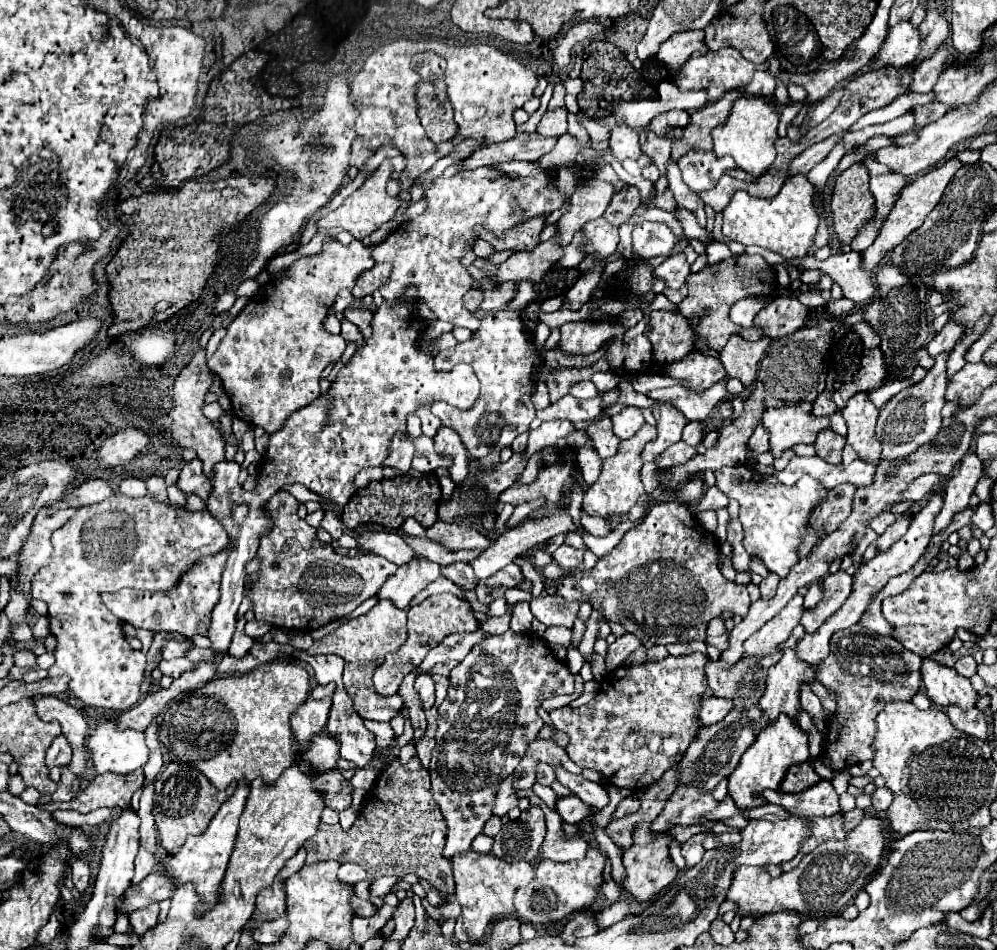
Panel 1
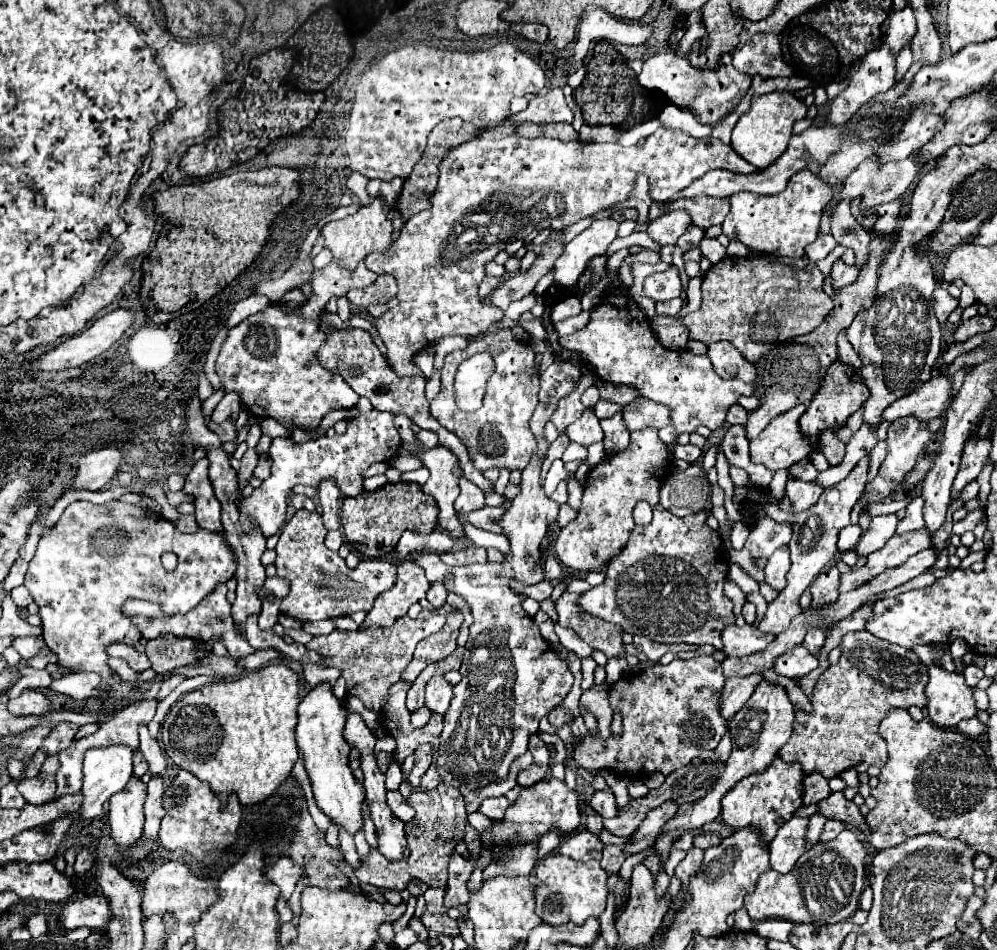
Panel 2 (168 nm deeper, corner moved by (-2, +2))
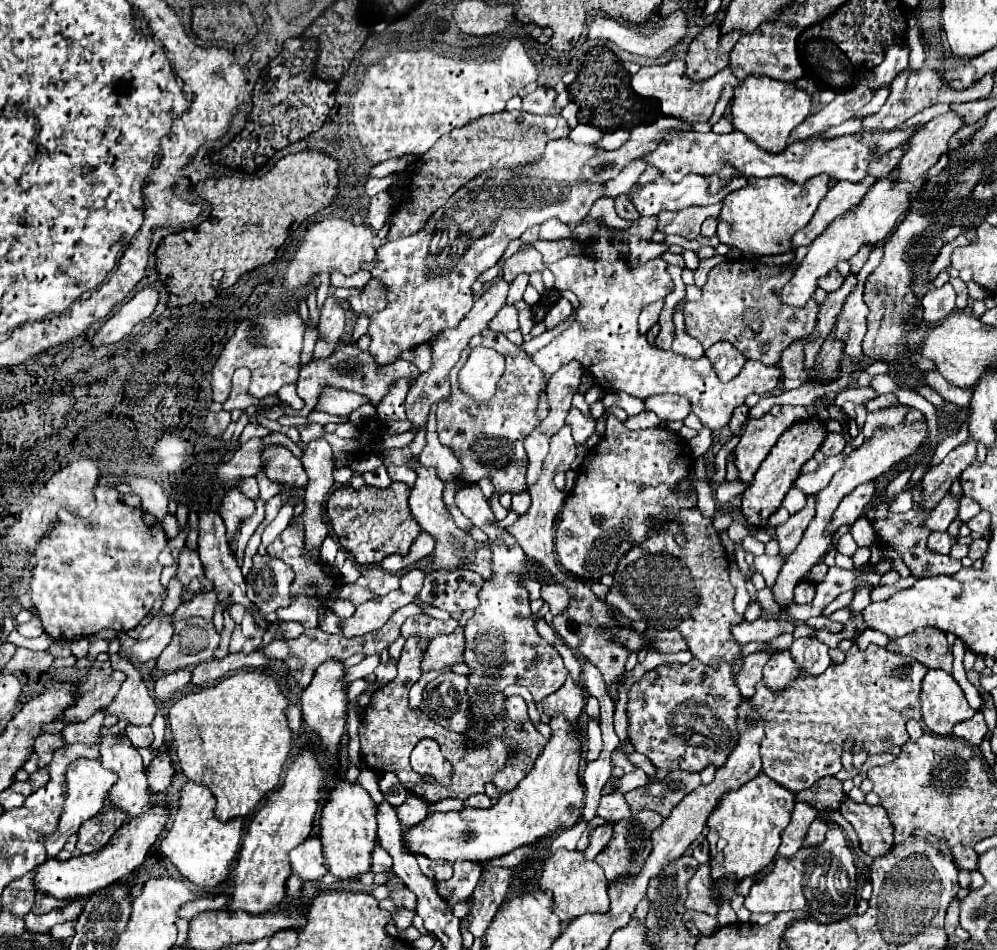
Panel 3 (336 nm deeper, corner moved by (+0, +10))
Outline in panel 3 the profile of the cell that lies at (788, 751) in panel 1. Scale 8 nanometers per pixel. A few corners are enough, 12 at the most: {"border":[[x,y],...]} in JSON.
{"border":[[764,772],[708,818],[712,880],[776,856],[794,792]]}

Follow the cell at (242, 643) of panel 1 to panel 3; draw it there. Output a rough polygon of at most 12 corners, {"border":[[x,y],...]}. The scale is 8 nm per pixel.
{"border":[[238,486],[230,488],[220,504],[228,540],[254,514],[254,500]]}

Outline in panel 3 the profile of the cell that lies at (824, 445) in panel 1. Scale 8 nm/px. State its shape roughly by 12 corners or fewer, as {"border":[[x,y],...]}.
{"border":[[830,432],[820,448],[826,456],[840,454],[846,440]]}

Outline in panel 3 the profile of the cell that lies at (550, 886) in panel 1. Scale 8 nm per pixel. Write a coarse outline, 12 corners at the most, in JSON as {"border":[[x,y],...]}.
{"border":[[564,848],[544,860],[540,888],[562,922],[610,906],[594,860]]}

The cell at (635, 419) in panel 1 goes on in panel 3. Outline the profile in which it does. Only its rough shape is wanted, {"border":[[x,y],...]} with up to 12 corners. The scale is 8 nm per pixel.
{"border":[[656,394],[644,400],[644,410],[664,422],[684,420],[690,414],[686,398]]}

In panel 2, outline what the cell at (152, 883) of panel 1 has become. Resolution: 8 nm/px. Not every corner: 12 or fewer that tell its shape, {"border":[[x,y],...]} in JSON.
{"border":[[104,896],[68,902],[60,930],[102,928],[110,918]]}

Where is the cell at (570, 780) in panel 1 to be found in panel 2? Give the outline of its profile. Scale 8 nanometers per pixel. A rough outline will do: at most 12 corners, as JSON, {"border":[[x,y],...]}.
{"border":[[610,788],[594,792],[590,806],[602,818],[618,814]]}

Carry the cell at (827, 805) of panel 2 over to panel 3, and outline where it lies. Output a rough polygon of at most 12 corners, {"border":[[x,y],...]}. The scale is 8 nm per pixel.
{"border":[[848,796],[840,814],[854,826],[860,850],[876,858],[892,842],[886,810]]}

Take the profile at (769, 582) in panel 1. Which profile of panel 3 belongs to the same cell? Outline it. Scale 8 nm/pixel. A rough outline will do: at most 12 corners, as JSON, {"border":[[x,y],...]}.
{"border":[[814,498],[776,526],[780,558],[788,558],[814,516]]}

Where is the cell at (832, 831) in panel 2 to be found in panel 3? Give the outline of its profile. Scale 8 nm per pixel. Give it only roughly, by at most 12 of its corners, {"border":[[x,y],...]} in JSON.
{"border":[[816,818],[808,830],[806,846],[818,846],[830,828]]}

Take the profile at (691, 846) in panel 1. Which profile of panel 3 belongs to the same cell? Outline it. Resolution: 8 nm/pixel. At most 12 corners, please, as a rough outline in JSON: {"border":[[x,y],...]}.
{"border":[[700,864],[688,884],[686,910],[718,914],[710,902],[710,864]]}

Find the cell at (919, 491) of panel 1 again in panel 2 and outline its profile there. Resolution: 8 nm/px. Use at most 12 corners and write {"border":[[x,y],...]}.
{"border":[[790,478],[786,484],[792,510],[812,508],[822,494],[814,482]]}

